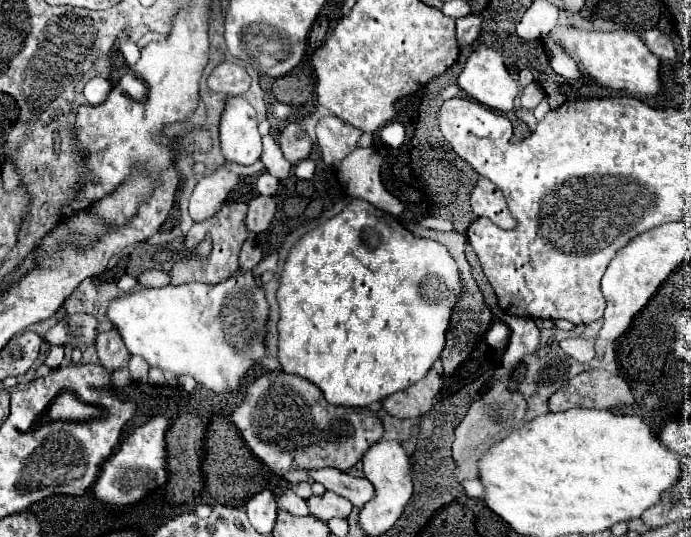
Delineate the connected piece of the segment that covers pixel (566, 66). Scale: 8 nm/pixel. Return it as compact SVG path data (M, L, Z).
M544 40L544 42L546 42L546 50L548 50L550 64L552 64L554 70L560 70L560 74L564 74L564 76L582 78L582 70L580 70L580 66L578 66L570 56L566 56L558 46L550 44L548 40Z

